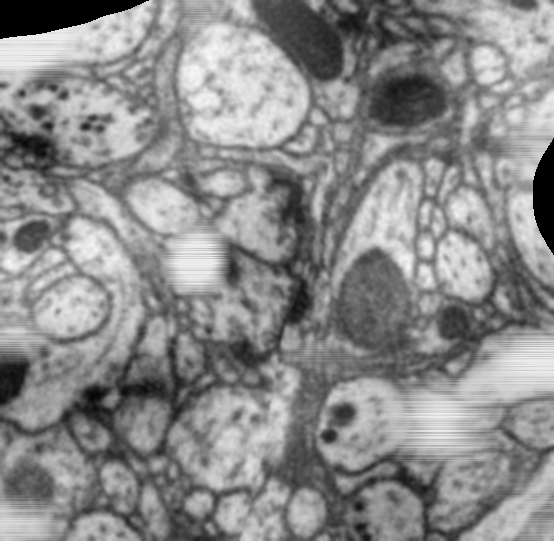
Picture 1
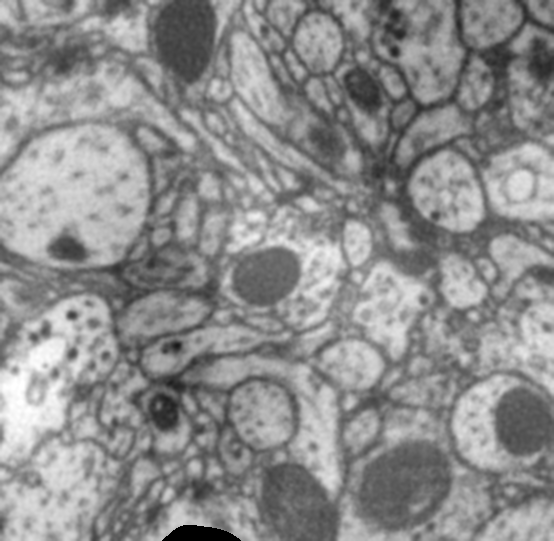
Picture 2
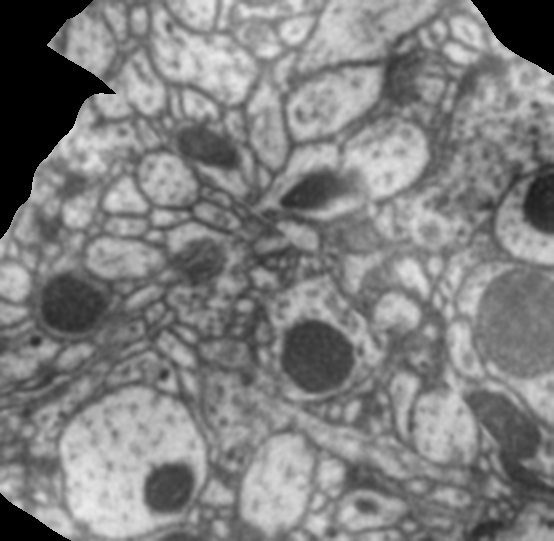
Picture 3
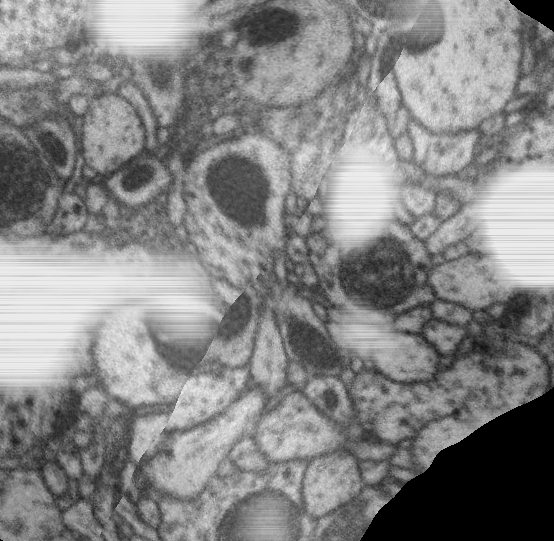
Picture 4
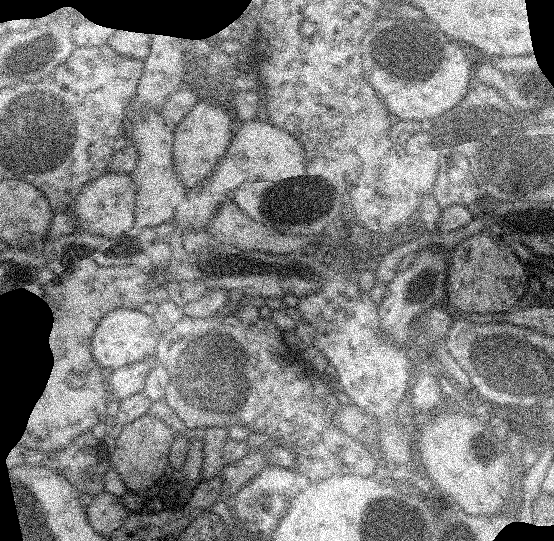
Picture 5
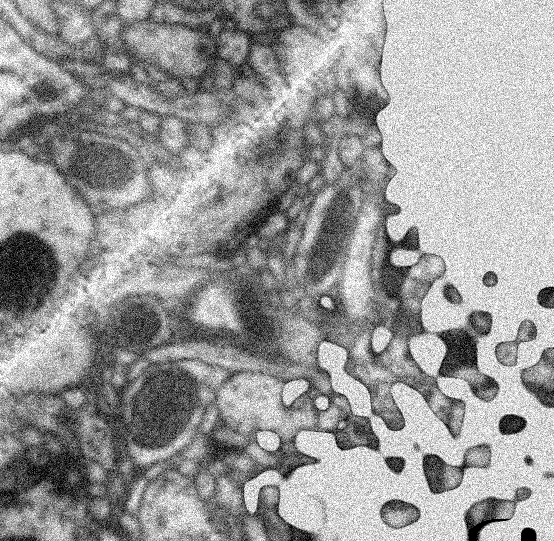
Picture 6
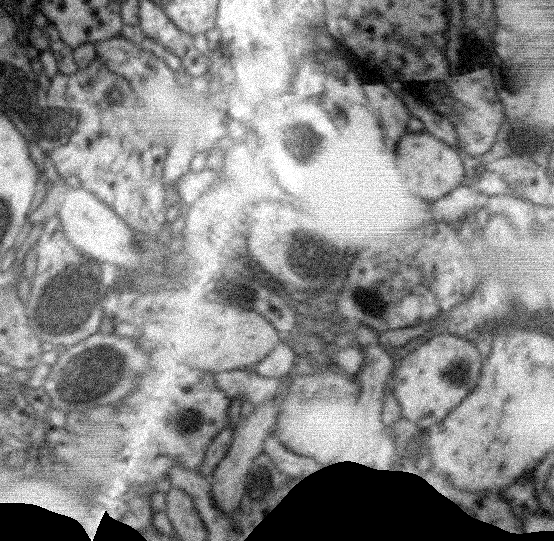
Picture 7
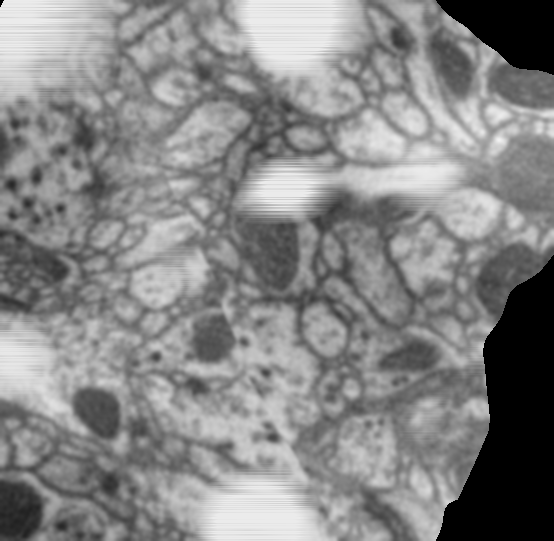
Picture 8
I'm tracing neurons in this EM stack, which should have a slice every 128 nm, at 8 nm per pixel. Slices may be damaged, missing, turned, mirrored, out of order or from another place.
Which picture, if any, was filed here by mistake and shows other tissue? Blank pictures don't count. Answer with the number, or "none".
8

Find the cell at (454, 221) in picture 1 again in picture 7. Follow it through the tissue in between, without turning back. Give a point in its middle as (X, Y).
(153, 22)

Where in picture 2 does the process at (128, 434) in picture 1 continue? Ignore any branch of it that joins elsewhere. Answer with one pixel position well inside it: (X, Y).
(352, 364)

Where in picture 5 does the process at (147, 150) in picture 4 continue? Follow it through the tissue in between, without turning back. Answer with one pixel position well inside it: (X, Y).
(551, 319)

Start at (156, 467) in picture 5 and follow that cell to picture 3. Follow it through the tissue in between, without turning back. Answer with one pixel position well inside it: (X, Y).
(113, 259)

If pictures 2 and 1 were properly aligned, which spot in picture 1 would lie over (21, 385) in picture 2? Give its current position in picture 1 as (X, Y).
(28, 95)

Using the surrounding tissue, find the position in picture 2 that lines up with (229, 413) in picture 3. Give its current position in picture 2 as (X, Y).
(167, 255)

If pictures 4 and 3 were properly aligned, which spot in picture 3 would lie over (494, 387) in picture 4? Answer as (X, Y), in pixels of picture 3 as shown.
(81, 146)

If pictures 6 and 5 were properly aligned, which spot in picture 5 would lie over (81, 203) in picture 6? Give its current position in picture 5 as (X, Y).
(314, 504)

